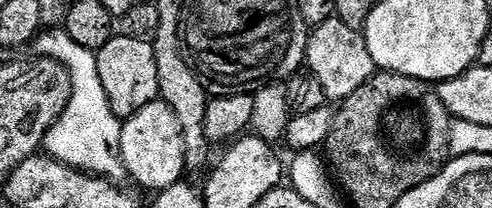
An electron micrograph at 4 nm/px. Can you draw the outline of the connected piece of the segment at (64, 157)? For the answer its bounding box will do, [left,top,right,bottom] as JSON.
[35,30,126,182]

